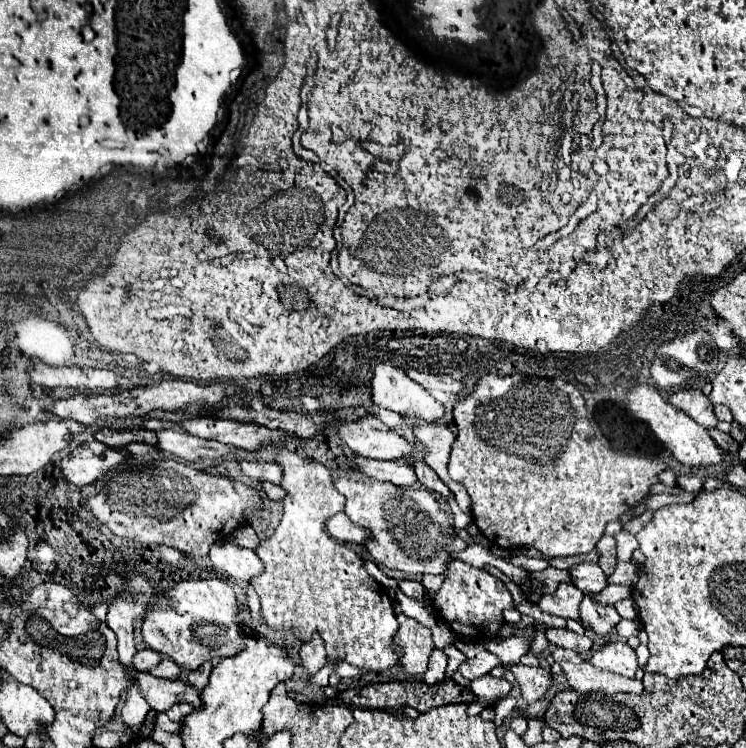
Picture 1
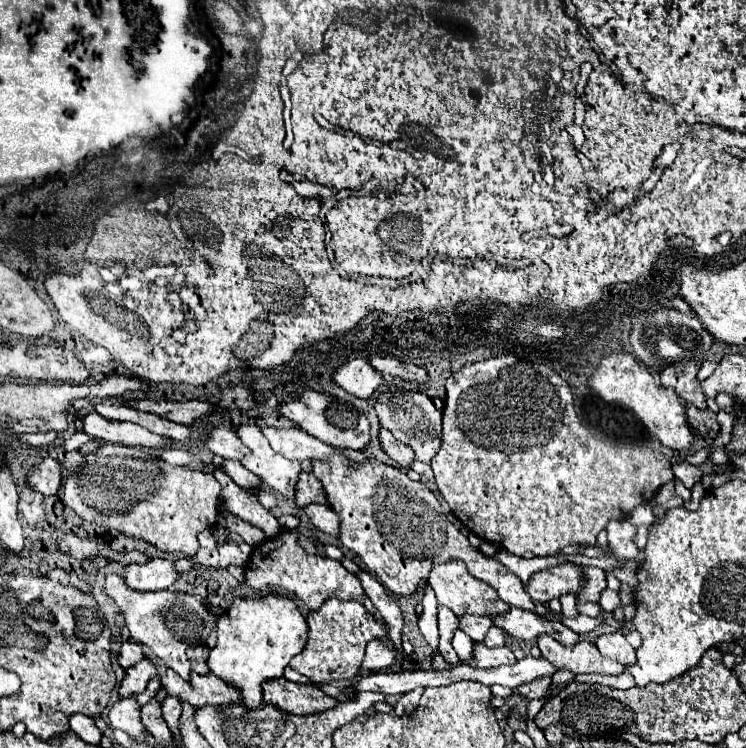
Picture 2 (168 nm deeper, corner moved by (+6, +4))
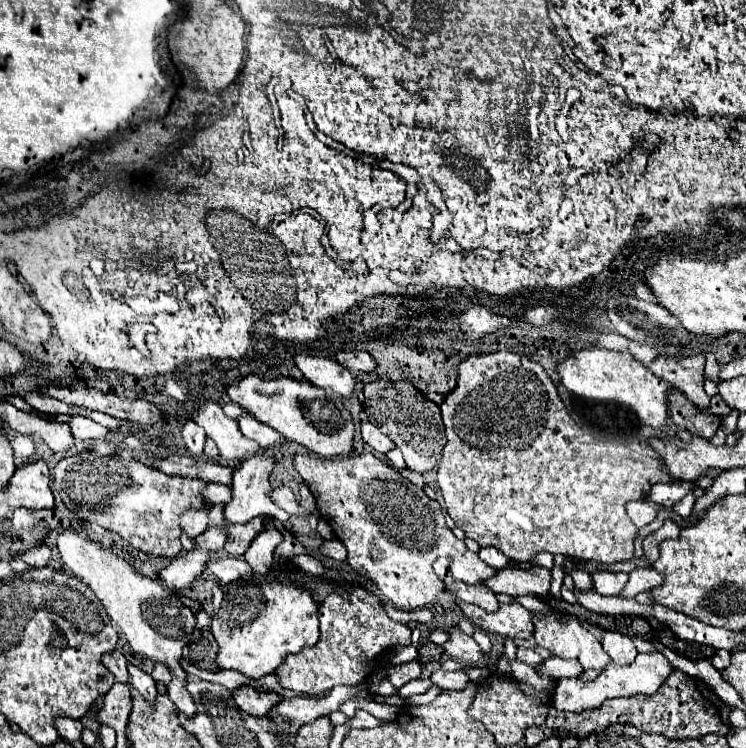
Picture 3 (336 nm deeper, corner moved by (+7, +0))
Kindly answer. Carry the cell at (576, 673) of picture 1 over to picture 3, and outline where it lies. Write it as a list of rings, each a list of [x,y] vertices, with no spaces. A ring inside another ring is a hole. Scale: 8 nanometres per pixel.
[[[534,615],[534,625],[536,645],[548,649],[554,657],[576,659],[584,669],[604,669],[610,663],[600,641],[586,631],[576,617],[568,617],[566,623],[560,623],[554,615]]]

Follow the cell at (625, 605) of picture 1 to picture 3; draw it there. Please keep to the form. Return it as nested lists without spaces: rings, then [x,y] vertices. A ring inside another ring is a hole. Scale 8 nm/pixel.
[[[640,567],[640,569],[634,569],[630,573],[630,579],[628,583],[624,585],[624,589],[620,591],[620,597],[634,597],[636,593],[640,591],[650,591],[654,587],[658,587],[662,583],[662,575],[658,575],[652,567]]]

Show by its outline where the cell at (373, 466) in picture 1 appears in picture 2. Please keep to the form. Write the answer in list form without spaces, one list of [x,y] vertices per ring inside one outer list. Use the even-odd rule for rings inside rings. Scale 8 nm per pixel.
[[[259,427],[261,433],[271,443],[273,451],[289,457],[289,459],[315,459],[315,457],[327,457],[331,453],[339,453],[337,449],[331,449],[327,443],[321,443],[319,439],[303,433],[301,429],[275,429],[275,427]]]

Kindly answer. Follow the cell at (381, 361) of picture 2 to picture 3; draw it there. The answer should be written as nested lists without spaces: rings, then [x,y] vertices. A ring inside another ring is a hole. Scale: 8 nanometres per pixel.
[[[342,351],[336,355],[336,361],[340,365],[346,365],[350,371],[364,371],[370,373],[376,369],[374,357],[370,357],[366,351]]]

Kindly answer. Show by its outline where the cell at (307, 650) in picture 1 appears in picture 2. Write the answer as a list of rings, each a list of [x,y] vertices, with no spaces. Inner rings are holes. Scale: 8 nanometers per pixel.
[[[327,599],[317,611],[311,611],[307,617],[309,623],[309,641],[299,655],[289,663],[291,669],[305,675],[311,683],[329,683],[341,679],[353,679],[361,673],[361,663],[365,655],[365,645],[371,639],[383,639],[389,635],[389,627],[375,621],[375,617],[357,601]]]

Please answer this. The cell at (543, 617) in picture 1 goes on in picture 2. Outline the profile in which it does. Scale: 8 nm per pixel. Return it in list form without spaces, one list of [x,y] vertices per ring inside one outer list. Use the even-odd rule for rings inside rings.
[[[329,455],[325,459],[311,459],[311,465],[313,475],[323,483],[331,509],[341,519],[341,543],[359,555],[367,569],[391,593],[413,595],[419,585],[427,581],[433,563],[463,559],[469,573],[491,585],[507,605],[535,609],[521,579],[497,559],[481,555],[481,551],[475,549],[447,519],[439,499],[425,483],[411,481],[403,469],[387,465],[375,457],[353,461],[343,455]]]

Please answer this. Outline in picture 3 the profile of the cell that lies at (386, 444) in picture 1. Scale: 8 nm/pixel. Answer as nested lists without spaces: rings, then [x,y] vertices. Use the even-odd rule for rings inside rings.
[[[248,375],[240,379],[236,385],[230,385],[226,393],[232,401],[246,407],[258,421],[274,427],[286,439],[296,441],[322,457],[350,455],[352,451],[356,425],[348,411],[344,411],[342,399],[334,393],[326,393],[324,389],[296,379],[282,377],[268,381],[256,375]]]

